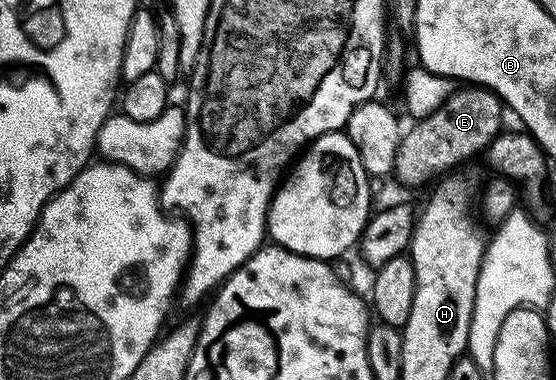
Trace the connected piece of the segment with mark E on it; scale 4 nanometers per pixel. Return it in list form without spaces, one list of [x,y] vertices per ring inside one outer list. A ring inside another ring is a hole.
[[[483,87],[457,88],[455,91],[453,91],[451,95],[449,95],[448,98],[445,99],[445,101],[441,103],[440,106],[438,106],[437,109],[433,111],[433,113],[427,113],[427,115],[425,115],[424,117],[419,118],[419,120],[415,122],[416,126],[414,126],[413,129],[409,131],[409,133],[407,130],[407,132],[405,132],[403,136],[401,136],[400,146],[398,147],[398,155],[394,159],[394,167],[392,168],[392,173],[394,174],[394,177],[396,178],[396,180],[400,181],[401,184],[407,187],[424,184],[426,184],[425,186],[427,186],[429,183],[435,182],[437,178],[439,178],[441,175],[447,174],[449,171],[455,170],[457,166],[459,166],[456,165],[459,163],[459,161],[464,161],[467,159],[467,157],[474,156],[475,153],[483,154],[485,150],[487,150],[491,142],[495,140],[496,137],[501,135],[502,127],[500,127],[500,124],[502,124],[504,121],[504,113],[506,114],[505,106],[502,104],[500,98],[492,92],[492,90]]]

